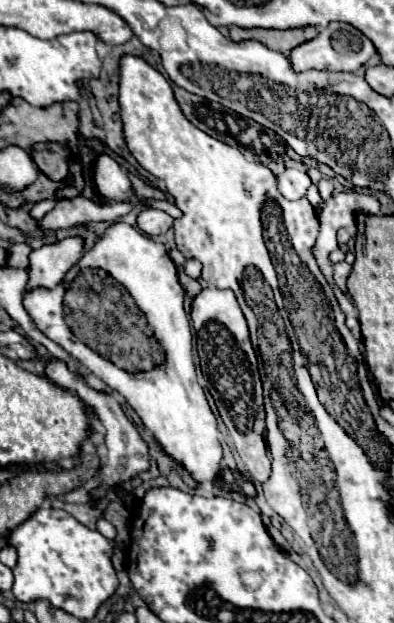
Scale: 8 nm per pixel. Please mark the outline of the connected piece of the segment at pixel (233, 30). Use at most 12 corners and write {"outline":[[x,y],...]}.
{"outline":[[230,27],[234,41],[256,39],[270,49],[290,53],[314,39],[316,27],[240,29]]}

